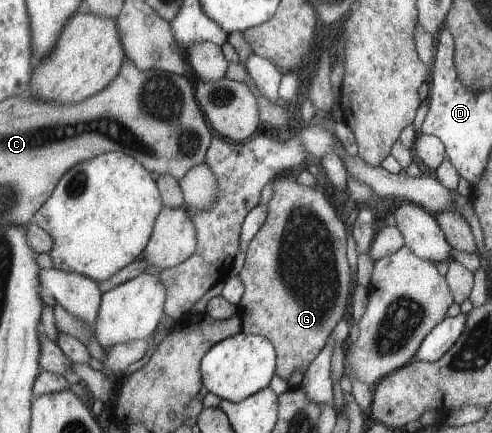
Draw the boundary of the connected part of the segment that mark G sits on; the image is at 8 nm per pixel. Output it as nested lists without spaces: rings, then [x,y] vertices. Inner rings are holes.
[[[280,176],[279,179],[273,180],[272,184],[273,195],[267,204],[268,215],[246,250],[244,267],[239,274],[240,280],[245,286],[245,294],[238,306],[238,313],[242,316],[242,330],[245,333],[260,334],[270,339],[272,344],[275,345],[275,351],[278,353],[278,370],[275,374],[288,381],[295,370],[302,369],[305,372],[310,362],[326,346],[336,324],[345,317],[346,302],[348,302],[348,294],[350,294],[350,266],[348,266],[348,258],[346,258],[346,240],[348,240],[346,236],[348,236],[348,232],[346,232],[344,224],[338,220],[335,206],[328,202],[328,198],[320,190],[316,190],[316,187],[300,186],[296,180],[290,180],[288,176]]]

